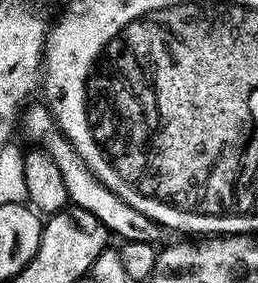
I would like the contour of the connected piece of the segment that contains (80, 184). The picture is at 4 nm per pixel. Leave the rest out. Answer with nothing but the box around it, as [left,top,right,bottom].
[22,104,164,244]

